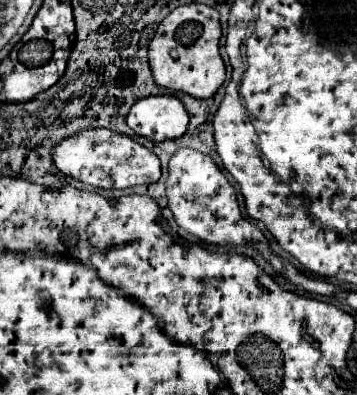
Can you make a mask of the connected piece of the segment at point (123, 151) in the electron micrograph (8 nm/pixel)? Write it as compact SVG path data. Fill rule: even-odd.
M84 129L64 137L52 149L52 159L64 175L100 189L126 189L142 183L150 185L160 179L160 159L126 133L112 129Z

